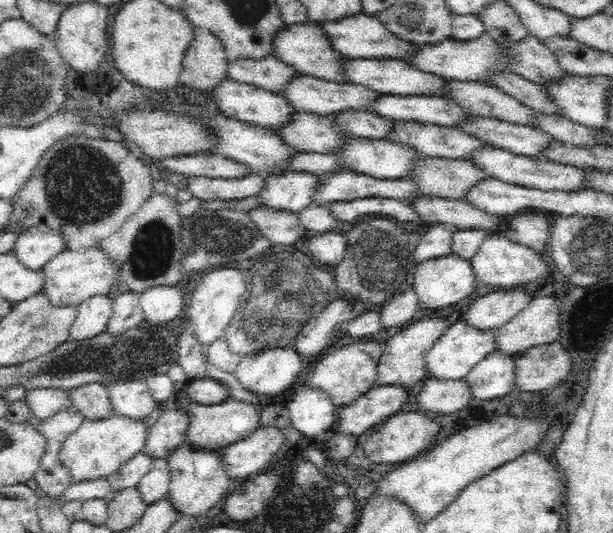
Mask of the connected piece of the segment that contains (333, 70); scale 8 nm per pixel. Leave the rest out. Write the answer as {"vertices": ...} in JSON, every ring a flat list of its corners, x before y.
{"vertices":[[310,22,308,25,287,25,285,30,279,32,279,36,275,38,274,56,279,57,288,66,297,68,304,75,330,82,350,83,346,70,347,58,335,49,333,41,327,35,327,31,317,24]]}

